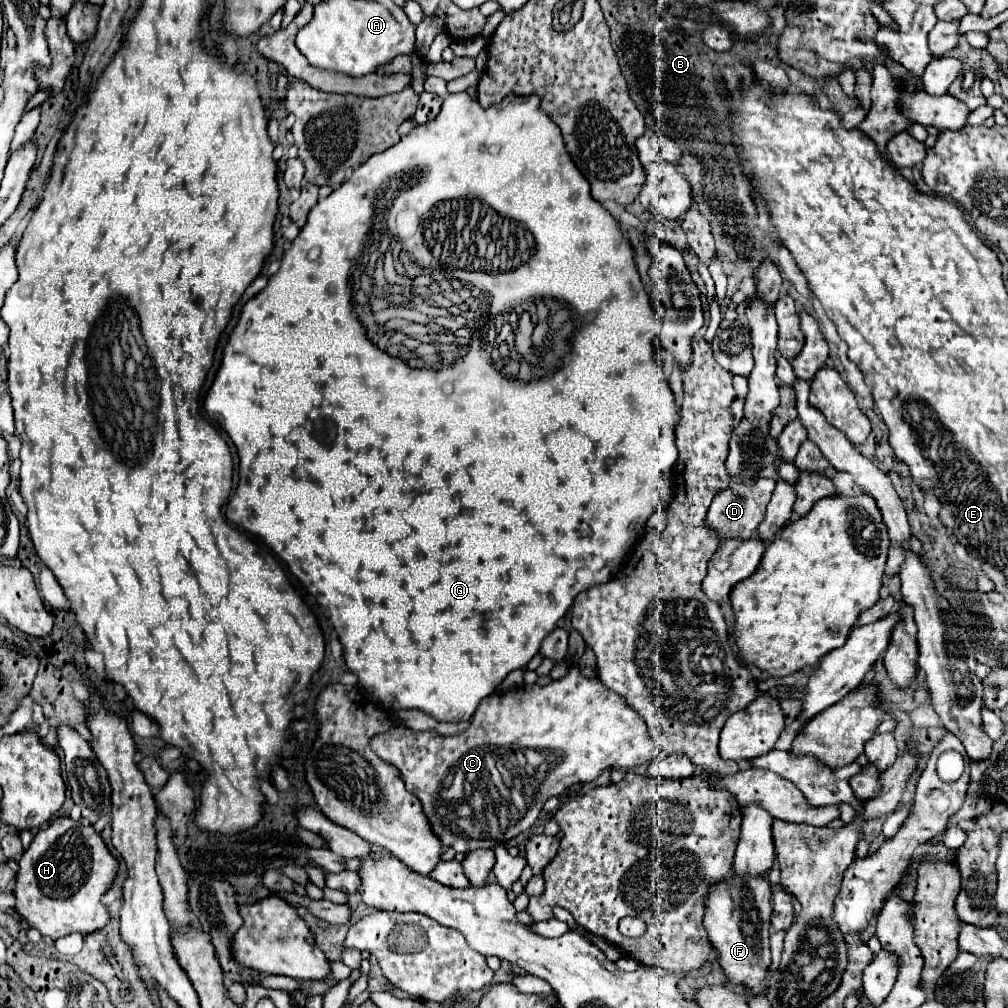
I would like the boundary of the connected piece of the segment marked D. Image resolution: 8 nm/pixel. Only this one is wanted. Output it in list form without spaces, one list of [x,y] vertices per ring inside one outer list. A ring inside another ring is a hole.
[[[757,478],[755,486],[743,486],[737,484],[733,488],[727,488],[723,492],[719,492],[713,498],[713,504],[707,512],[707,524],[713,532],[717,532],[719,536],[737,536],[737,538],[751,538],[761,520],[765,518],[765,508],[771,500],[771,494],[775,490],[775,480],[771,478]]]

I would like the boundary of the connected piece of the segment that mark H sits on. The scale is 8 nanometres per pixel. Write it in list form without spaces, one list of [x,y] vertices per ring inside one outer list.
[[[55,818],[35,834],[31,846],[19,858],[13,892],[17,898],[15,910],[31,928],[37,928],[43,938],[57,940],[73,932],[97,932],[107,924],[107,908],[101,904],[101,896],[107,892],[107,884],[113,882],[115,874],[117,860],[91,824]]]

